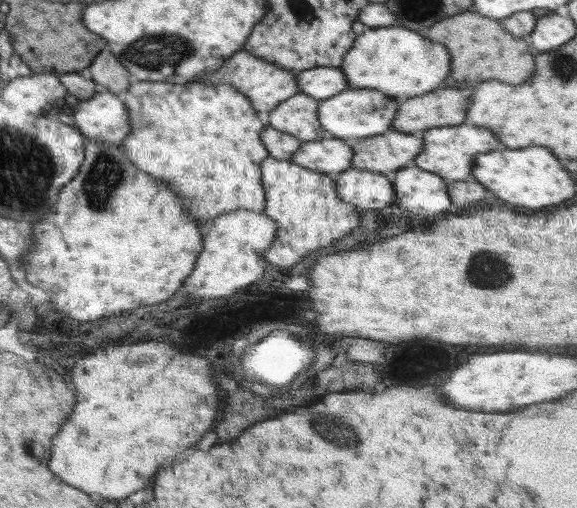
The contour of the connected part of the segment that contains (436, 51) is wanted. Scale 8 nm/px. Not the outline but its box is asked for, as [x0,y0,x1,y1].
[339,25,451,100]

